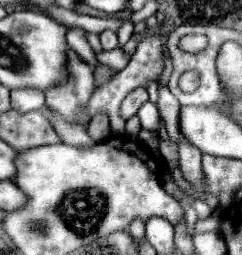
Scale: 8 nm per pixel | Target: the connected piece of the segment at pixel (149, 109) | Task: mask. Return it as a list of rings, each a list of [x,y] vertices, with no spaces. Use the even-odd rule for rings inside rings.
[[[146,102],[144,108],[138,110],[138,118],[140,118],[144,130],[148,130],[152,134],[158,134],[158,130],[160,130],[160,114],[158,114],[156,104]]]

